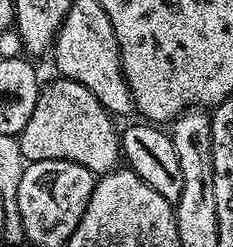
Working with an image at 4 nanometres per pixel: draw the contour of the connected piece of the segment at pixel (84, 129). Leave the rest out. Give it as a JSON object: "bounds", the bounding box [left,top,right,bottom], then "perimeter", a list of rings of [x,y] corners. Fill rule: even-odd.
{"bounds":[16,75,122,175],"perimeter":[[[61,75],[55,76],[55,81],[50,81],[41,86],[38,91],[36,111],[32,111],[32,119],[24,123],[24,131],[16,134],[23,152],[23,159],[43,161],[44,159],[60,159],[61,161],[75,161],[95,175],[110,173],[119,168],[122,142],[120,129],[115,118],[106,112],[106,109],[80,83]]]}

